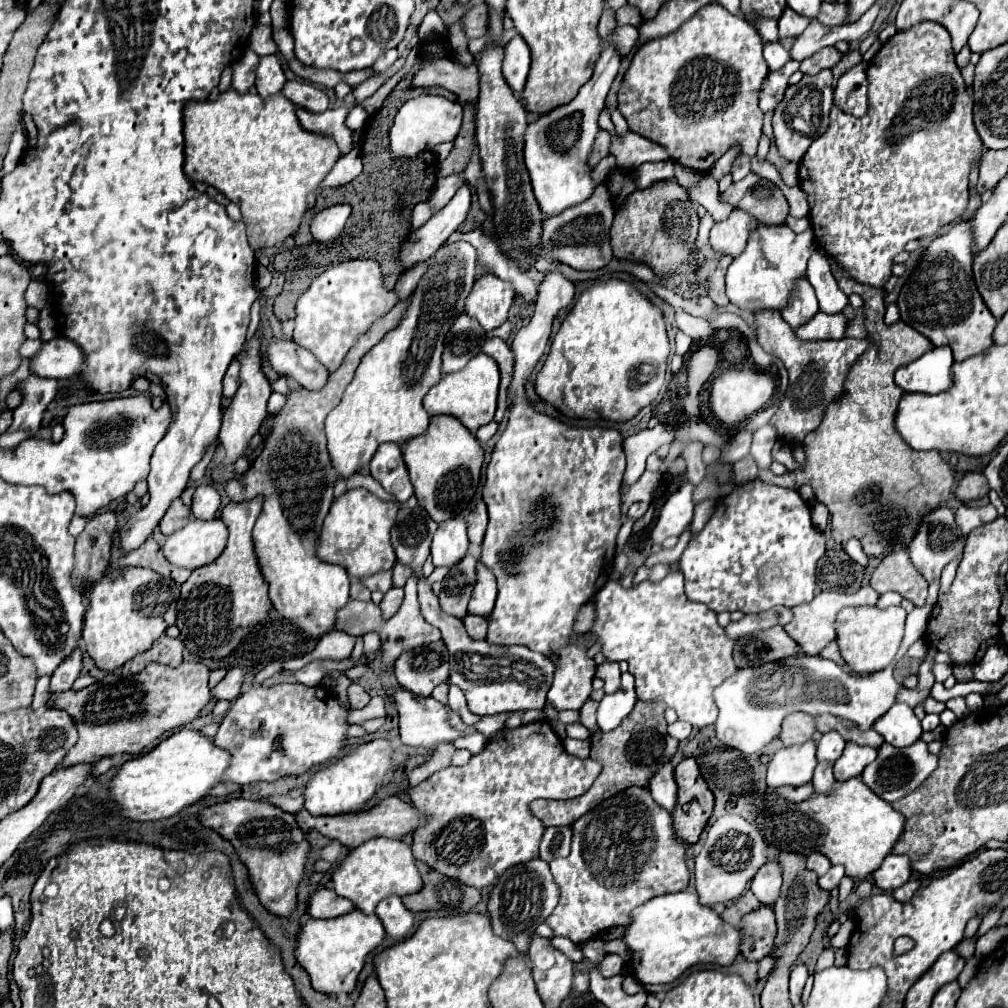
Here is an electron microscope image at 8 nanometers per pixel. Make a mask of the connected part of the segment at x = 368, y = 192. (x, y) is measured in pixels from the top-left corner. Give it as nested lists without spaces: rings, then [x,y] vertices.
[[[408,79],[400,81],[390,95],[386,97],[382,109],[368,121],[364,145],[362,145],[362,161],[364,161],[364,173],[358,175],[352,183],[338,187],[338,189],[324,189],[322,191],[322,201],[348,201],[352,205],[352,217],[354,217],[354,233],[358,235],[358,251],[356,259],[376,259],[382,267],[384,275],[384,287],[394,289],[400,269],[396,267],[394,257],[400,251],[400,245],[408,237],[412,225],[410,225],[410,215],[416,203],[422,203],[428,199],[432,193],[434,181],[436,181],[436,161],[430,151],[422,151],[416,157],[394,157],[390,153],[390,143],[388,143],[388,131],[392,127],[394,115],[398,109],[418,95],[420,89],[412,87]]]

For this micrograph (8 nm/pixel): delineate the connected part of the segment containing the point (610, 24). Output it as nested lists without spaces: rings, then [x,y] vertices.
[[[606,9],[600,19],[600,25],[598,25],[598,35],[602,39],[606,39],[608,31],[612,31],[612,29],[616,29],[616,13],[612,9]]]

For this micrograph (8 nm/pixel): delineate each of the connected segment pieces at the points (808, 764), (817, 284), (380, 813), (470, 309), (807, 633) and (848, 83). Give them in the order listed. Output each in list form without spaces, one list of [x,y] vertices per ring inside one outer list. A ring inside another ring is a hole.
[[[816,741],[782,747],[768,763],[768,787],[800,787],[812,779],[816,767]]]
[[[818,251],[810,257],[806,275],[808,275],[808,281],[812,283],[812,287],[816,291],[820,311],[824,311],[824,313],[840,313],[848,305],[848,297],[838,289],[836,279],[834,279],[834,275],[830,271],[828,259],[824,255],[820,255]]]
[[[386,797],[380,803],[376,803],[372,809],[368,811],[356,811],[356,815],[322,815],[322,817],[314,817],[310,815],[306,809],[298,811],[296,821],[300,823],[300,829],[304,831],[318,831],[328,839],[336,839],[338,843],[342,843],[348,849],[354,849],[358,845],[362,845],[364,841],[368,841],[370,837],[390,837],[390,839],[402,839],[406,833],[412,833],[418,823],[424,819],[416,807],[412,807],[410,803],[398,799],[398,797]]]
[[[492,273],[476,279],[474,289],[466,297],[466,315],[476,319],[486,331],[500,327],[508,319],[514,301],[514,287]]]
[[[862,585],[854,595],[850,595],[850,593],[828,593],[828,591],[820,591],[810,603],[804,603],[800,607],[792,607],[794,617],[792,617],[792,621],[788,625],[784,625],[784,629],[800,645],[800,649],[806,655],[818,655],[830,641],[836,639],[834,617],[836,617],[836,613],[842,607],[848,607],[848,605],[854,605],[854,607],[860,607],[860,605],[876,605],[878,597],[880,595],[870,585]]]
[[[858,63],[848,73],[844,73],[834,91],[834,103],[844,113],[854,117],[864,117],[868,111],[868,79],[866,63]]]

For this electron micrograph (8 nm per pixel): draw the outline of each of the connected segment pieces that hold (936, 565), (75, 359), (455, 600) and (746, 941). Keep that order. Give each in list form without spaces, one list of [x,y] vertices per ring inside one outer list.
[[[942,505],[936,511],[932,511],[932,515],[926,515],[920,521],[920,531],[916,531],[916,539],[912,539],[912,543],[908,545],[908,555],[930,583],[940,577],[944,565],[948,565],[956,555],[960,555],[962,549],[964,549],[964,537],[960,535],[960,529],[954,523],[954,513],[952,509]]]
[[[54,337],[48,343],[42,343],[40,351],[30,359],[32,375],[46,379],[68,381],[78,377],[78,371],[84,363],[84,353],[76,343],[64,337]]]
[[[466,555],[456,567],[448,571],[442,581],[442,591],[438,595],[440,607],[452,617],[466,615],[466,607],[476,583],[476,557]]]
[[[760,905],[756,911],[744,915],[740,933],[744,933],[744,939],[740,943],[740,953],[744,959],[760,961],[762,957],[770,955],[776,937],[774,909]]]

